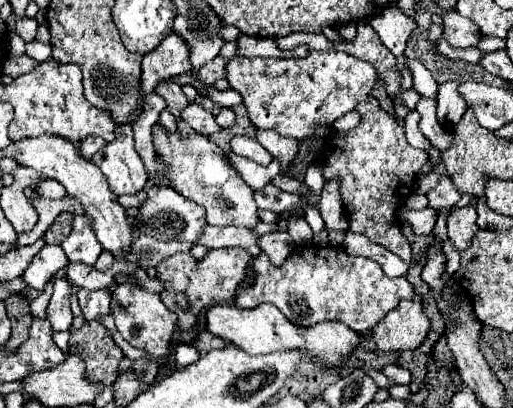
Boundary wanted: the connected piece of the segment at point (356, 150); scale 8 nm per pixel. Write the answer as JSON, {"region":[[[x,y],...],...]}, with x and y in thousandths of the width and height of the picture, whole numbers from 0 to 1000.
{"region":[[[721,235],[710,255],[694,260],[706,279],[706,304],[682,324],[671,324],[667,338],[647,338],[639,358],[639,412],[632,417],[632,436],[643,441],[659,431],[667,441],[663,475],[667,495],[686,515],[682,529],[682,569],[698,569],[717,578],[725,593],[745,598],[784,637],[799,637],[799,598],[791,578],[780,569],[772,515],[784,500],[784,485],[795,485],[803,456],[811,446],[811,422],[834,392],[827,368],[807,368],[788,328],[788,309],[749,265],[741,265],[737,245]]]}

